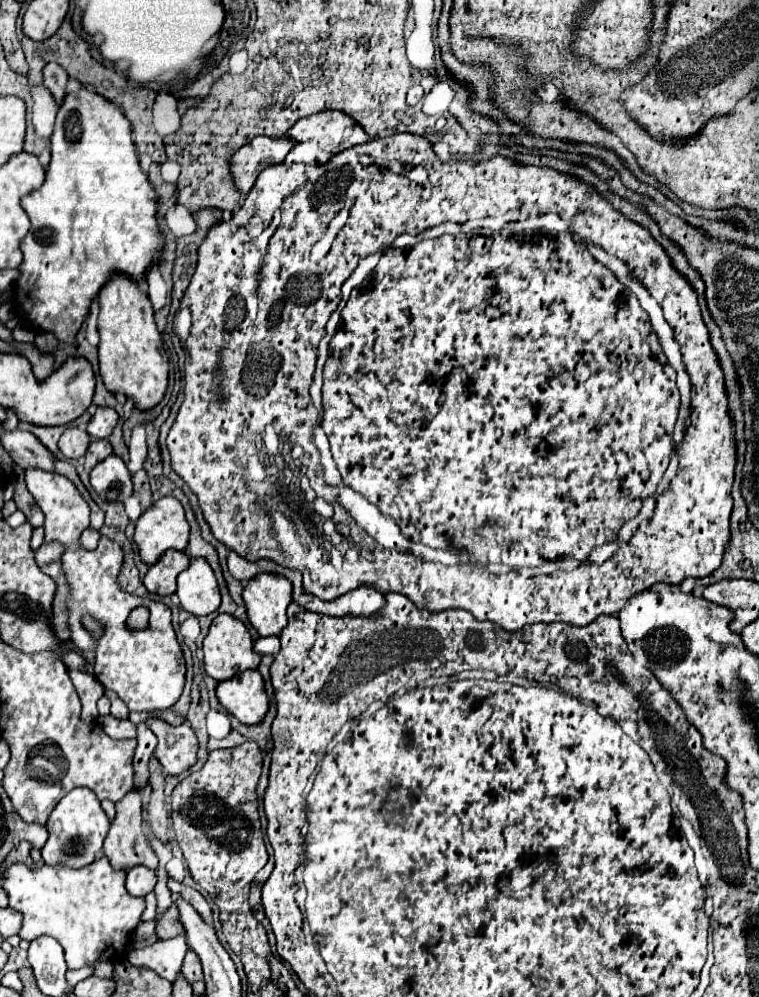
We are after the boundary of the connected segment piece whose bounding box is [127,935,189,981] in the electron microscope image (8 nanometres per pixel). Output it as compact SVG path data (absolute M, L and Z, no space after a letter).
M179 935L169 941L155 941L153 945L143 947L143 949L133 949L127 957L131 965L147 967L155 971L159 977L173 981L177 977L177 971L181 969L187 949L189 945L187 945L185 935Z

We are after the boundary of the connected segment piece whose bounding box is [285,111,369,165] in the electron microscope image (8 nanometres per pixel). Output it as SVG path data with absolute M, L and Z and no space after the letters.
M321 111L309 117L299 119L287 133L295 143L315 143L317 145L317 163L327 163L333 155L367 143L365 131L357 127L343 111Z

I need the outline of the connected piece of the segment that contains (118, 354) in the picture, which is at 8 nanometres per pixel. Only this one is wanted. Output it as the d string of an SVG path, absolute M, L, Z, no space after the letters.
M115 275L99 293L99 371L103 377L105 387L117 395L125 395L127 399L133 401L133 405L139 411L149 411L153 409L167 391L167 383L169 383L169 363L165 357L165 349L163 349L163 341L161 335L157 331L155 319L153 319L153 309L151 309L151 301L147 299L147 295L143 295L139 291L139 285L135 281L131 281L125 275Z

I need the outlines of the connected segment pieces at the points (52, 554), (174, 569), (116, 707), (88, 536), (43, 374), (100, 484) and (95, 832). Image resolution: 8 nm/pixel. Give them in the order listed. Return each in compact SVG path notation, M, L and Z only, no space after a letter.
M45 545L39 547L39 551L35 553L35 561L37 565L45 565L45 563L51 563L51 561L59 561L59 551L45 551Z
M169 549L155 565L149 567L143 583L147 591L157 595L173 595L175 593L175 579L181 571L189 567L191 559L183 551Z
M105 691L107 695L109 695L109 699L111 699L111 715L113 717L121 717L121 719L127 719L127 713L129 713L129 709L125 707L125 703L121 703L121 699L113 693L113 691Z
M85 529L83 535L81 535L81 545L83 545L85 549L97 549L99 537L101 537L99 531L95 531L95 529Z
M15 343L17 349L29 359L31 367L33 367L33 375L39 381L45 381L51 373L53 373L53 355L41 355L33 345L29 343Z
M109 455L109 459L93 467L89 477L91 477L91 487L105 501L117 501L133 493L133 483L127 465L117 455Z
M77 787L69 791L53 809L47 823L47 831L49 831L49 841L41 849L43 861L49 865L79 869L93 863L97 853L103 849L103 841L109 833L109 819L101 809L97 795L93 795L93 791L89 791L87 787Z

